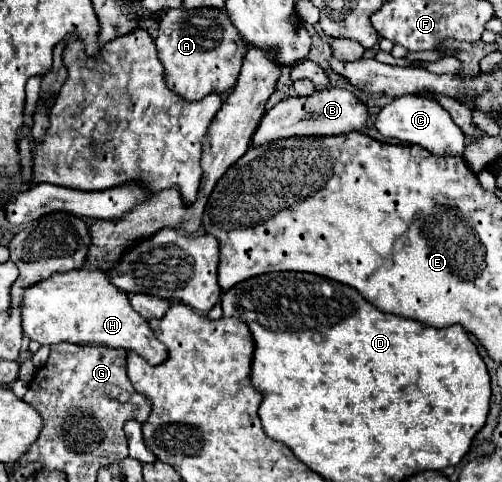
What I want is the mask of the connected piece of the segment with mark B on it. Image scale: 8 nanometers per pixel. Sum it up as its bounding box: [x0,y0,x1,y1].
[249,89,369,147]

